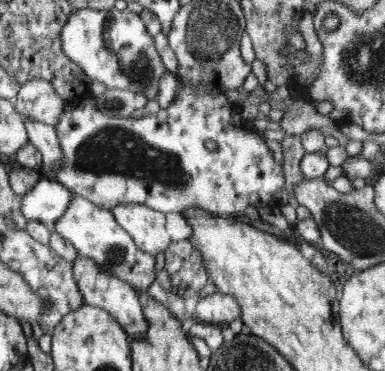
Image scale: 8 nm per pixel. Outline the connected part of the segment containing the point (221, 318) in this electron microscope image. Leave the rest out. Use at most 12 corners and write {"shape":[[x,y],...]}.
{"shape":[[217,289],[193,301],[203,323],[230,323],[241,316],[239,302]]}

